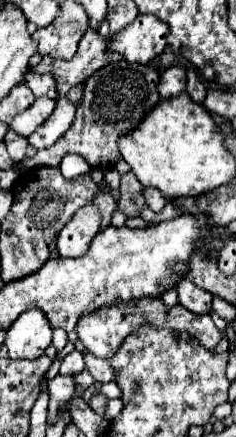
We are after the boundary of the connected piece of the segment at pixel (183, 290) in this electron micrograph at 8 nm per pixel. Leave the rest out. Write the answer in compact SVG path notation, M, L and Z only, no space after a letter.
M182 279L178 285L178 297L180 305L186 307L192 313L210 313L212 311L212 293L196 287L192 281Z

